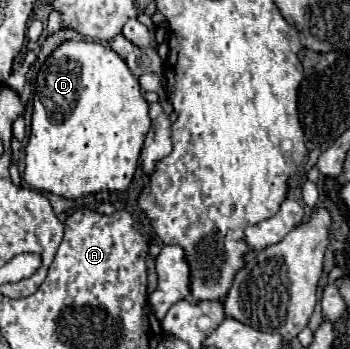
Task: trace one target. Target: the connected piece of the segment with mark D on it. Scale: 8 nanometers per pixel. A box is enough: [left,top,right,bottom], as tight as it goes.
[23,40,151,200]

